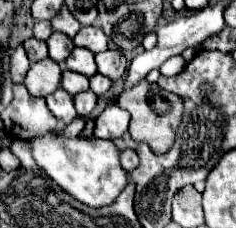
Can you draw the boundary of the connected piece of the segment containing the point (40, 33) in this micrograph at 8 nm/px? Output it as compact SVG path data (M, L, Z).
M36 21L36 25L34 25L34 37L46 41L50 35L52 35L50 21Z

